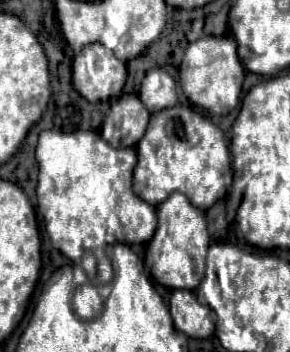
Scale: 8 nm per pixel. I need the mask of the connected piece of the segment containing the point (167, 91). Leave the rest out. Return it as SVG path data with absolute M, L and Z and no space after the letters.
M153 68L145 74L141 82L139 98L149 112L159 112L165 110L167 106L175 106L177 104L175 80L163 68Z

